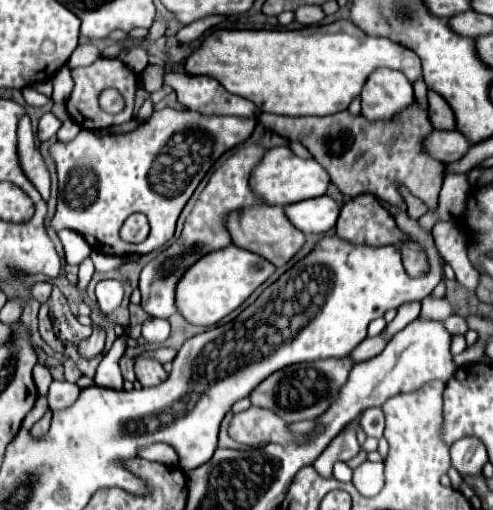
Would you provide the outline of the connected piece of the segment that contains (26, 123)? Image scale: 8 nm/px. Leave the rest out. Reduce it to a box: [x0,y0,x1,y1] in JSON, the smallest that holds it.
[18,115,50,201]

